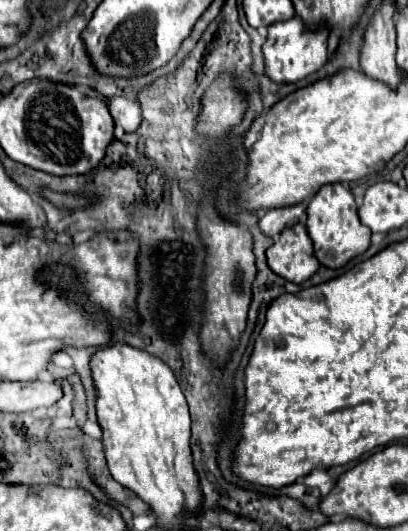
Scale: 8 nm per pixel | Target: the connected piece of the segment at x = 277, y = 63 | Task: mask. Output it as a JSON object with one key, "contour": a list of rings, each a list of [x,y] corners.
{"contour":[[[294,16],[286,22],[274,22],[268,26],[268,40],[264,44],[264,58],[266,58],[266,72],[274,82],[298,82],[312,72],[320,70],[328,60],[328,30],[308,30],[306,24]]]}

